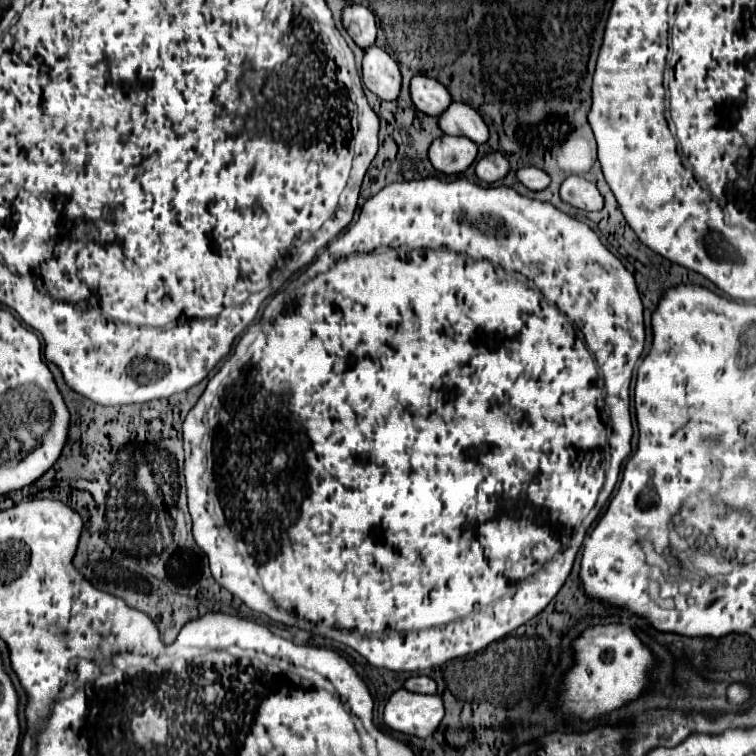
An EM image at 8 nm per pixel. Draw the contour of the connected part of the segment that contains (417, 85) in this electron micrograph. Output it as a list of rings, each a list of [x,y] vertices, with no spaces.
[[[413,77],[411,81],[411,99],[415,107],[431,117],[441,117],[443,111],[451,105],[451,95],[449,91],[435,79],[431,77]]]

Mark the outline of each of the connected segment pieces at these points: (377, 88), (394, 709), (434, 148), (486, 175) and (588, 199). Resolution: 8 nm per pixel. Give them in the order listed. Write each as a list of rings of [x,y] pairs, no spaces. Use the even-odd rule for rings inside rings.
[[[373,45],[365,49],[363,83],[371,93],[379,95],[383,101],[397,101],[401,91],[399,65],[383,49]]]
[[[399,689],[391,695],[383,719],[393,731],[429,737],[437,731],[443,715],[445,709],[439,695],[423,695]]]
[[[443,137],[435,139],[429,147],[429,159],[433,167],[445,175],[463,173],[477,157],[477,145],[467,137]]]
[[[487,153],[477,161],[475,171],[481,181],[495,183],[505,179],[505,175],[509,173],[509,161],[505,159],[503,153]]]
[[[571,175],[563,181],[561,199],[583,211],[601,211],[605,205],[605,199],[595,187],[595,183],[577,175]]]

